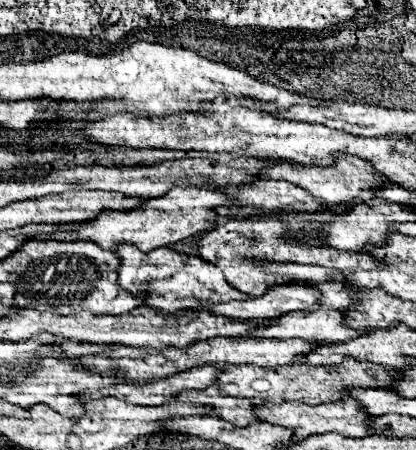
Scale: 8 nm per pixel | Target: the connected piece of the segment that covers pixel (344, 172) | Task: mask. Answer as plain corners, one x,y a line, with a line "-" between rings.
341,156
333,166
301,166
297,168
297,164
277,164
271,168
265,168
261,172
261,178
269,178
269,180
287,180
307,192
311,192
315,198
321,198
323,202
327,202
329,206
337,206
337,204
361,204
369,198
373,198
373,192
377,192
377,188
385,182
389,182
389,178
385,174
375,172
373,164
369,164
367,160
361,160
357,156

